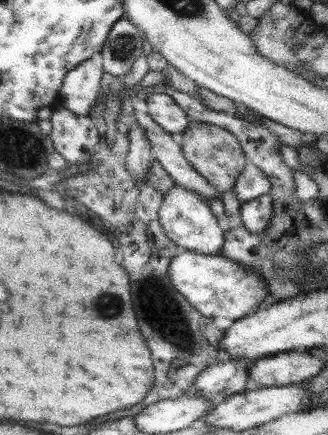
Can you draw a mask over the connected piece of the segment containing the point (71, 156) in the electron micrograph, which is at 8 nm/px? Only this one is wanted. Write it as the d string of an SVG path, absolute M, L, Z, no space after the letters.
M62 107L52 110L48 120L52 147L65 163L79 165L89 161L96 151L100 135L88 116L75 116Z

